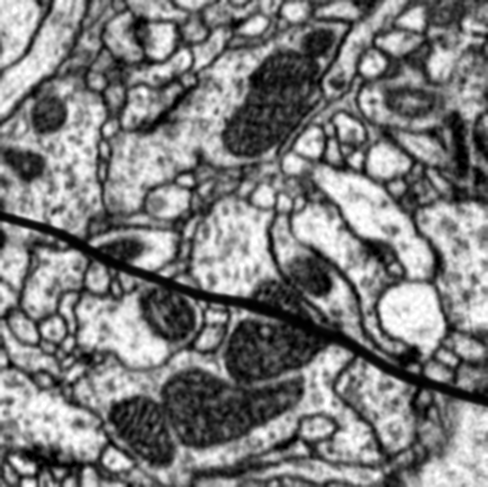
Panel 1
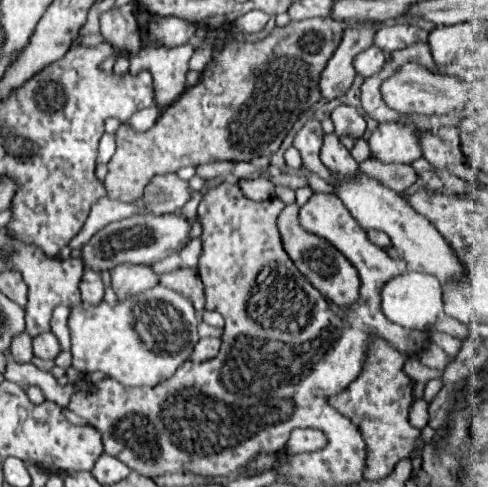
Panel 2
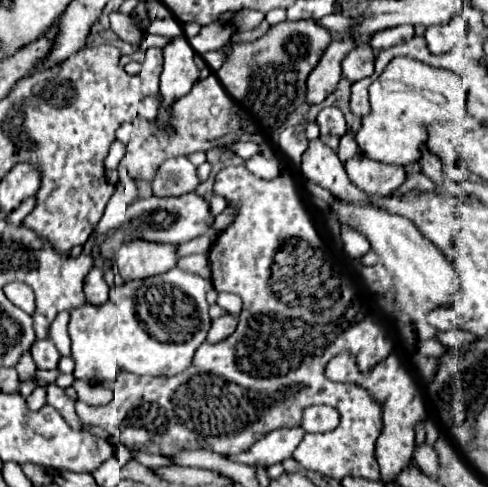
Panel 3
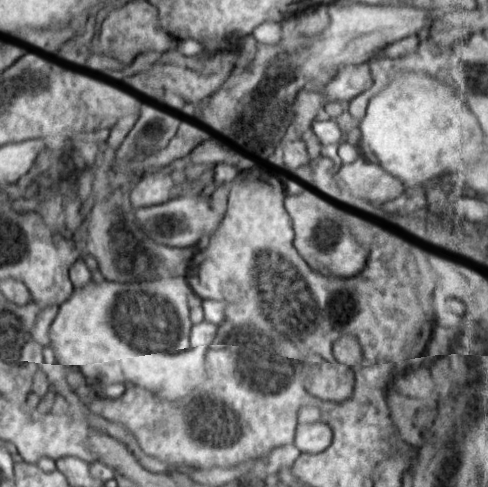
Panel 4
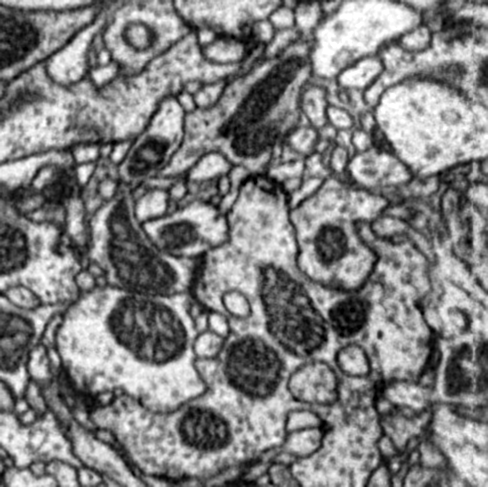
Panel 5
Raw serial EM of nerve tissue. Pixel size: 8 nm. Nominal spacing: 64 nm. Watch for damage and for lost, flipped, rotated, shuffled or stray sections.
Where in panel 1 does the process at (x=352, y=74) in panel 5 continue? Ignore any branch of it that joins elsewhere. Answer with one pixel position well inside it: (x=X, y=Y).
(x=374, y=65)

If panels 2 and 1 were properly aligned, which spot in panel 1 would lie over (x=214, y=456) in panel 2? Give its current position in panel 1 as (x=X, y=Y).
(x=217, y=446)

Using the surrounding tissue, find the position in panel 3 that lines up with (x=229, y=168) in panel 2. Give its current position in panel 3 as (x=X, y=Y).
(x=243, y=150)

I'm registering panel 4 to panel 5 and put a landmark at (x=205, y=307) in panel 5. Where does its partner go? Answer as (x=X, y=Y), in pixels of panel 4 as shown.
(x=201, y=296)

